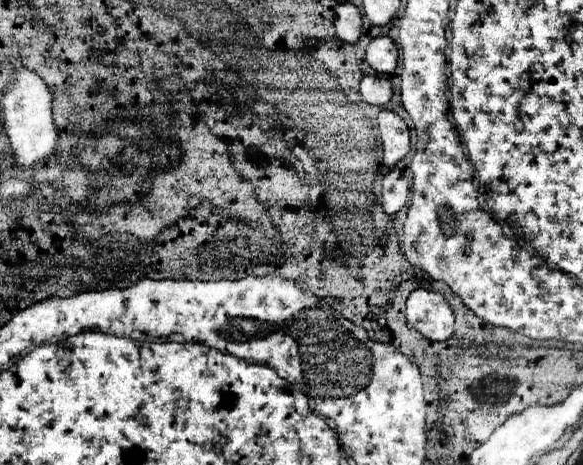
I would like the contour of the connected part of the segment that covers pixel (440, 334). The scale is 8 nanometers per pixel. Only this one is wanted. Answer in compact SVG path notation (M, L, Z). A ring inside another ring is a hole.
M415 289L407 299L407 319L431 341L442 342L453 335L455 317L441 293Z

